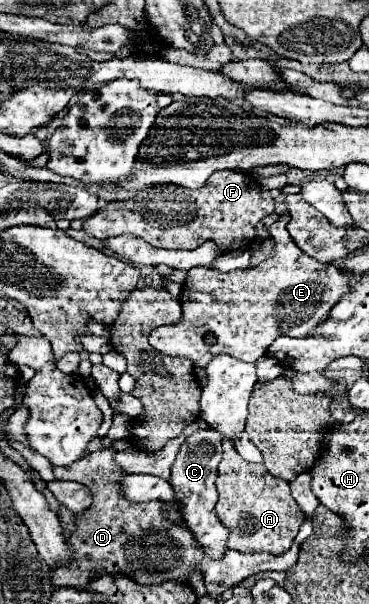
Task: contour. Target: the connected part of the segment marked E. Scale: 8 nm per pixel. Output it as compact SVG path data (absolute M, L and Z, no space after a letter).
M283 214L275 224L271 224L269 232L275 240L273 256L249 270L233 270L233 272L219 272L215 268L193 268L187 272L181 304L183 304L183 318L177 324L155 328L149 336L149 344L167 356L185 356L193 360L195 366L205 368L217 354L229 354L243 362L255 362L259 356L267 354L271 342L279 336L295 336L305 338L315 326L325 322L333 310L333 306L351 292L349 276L337 268L335 264L323 264L315 258L303 254L297 244L289 238L285 224L289 222L289 214Z

